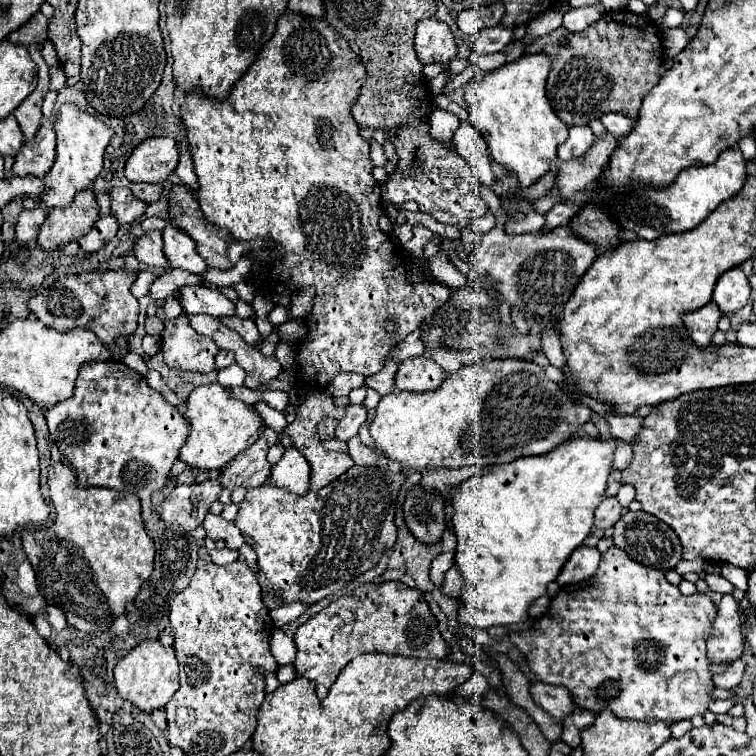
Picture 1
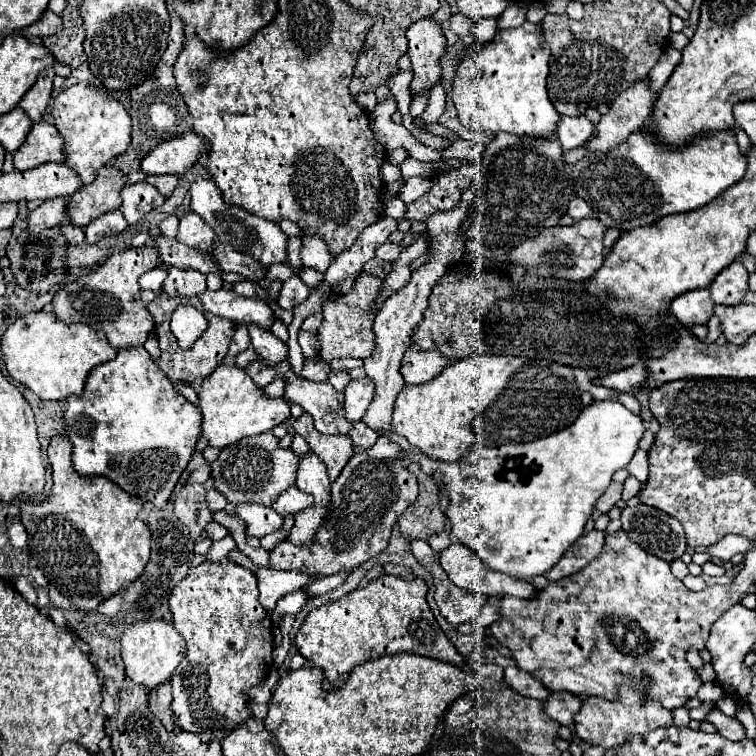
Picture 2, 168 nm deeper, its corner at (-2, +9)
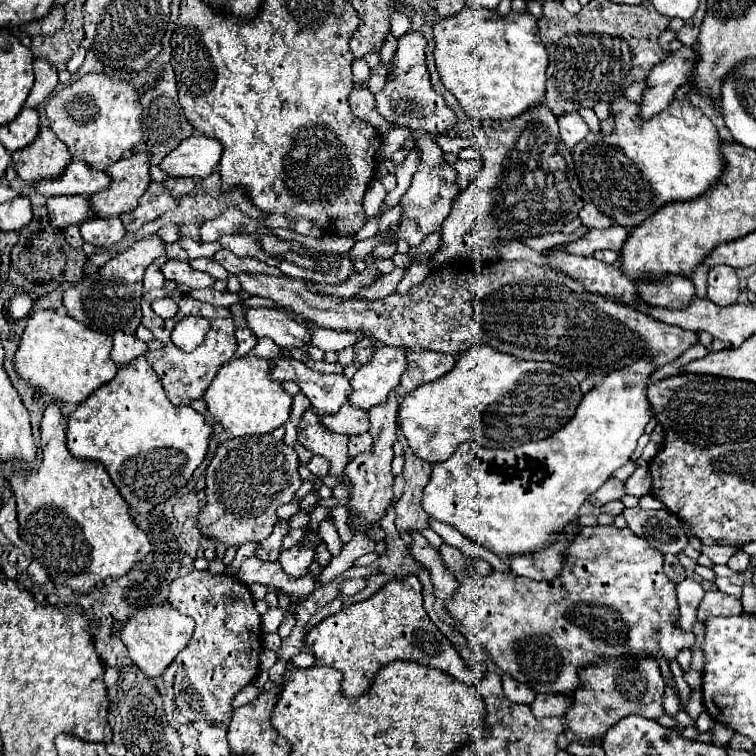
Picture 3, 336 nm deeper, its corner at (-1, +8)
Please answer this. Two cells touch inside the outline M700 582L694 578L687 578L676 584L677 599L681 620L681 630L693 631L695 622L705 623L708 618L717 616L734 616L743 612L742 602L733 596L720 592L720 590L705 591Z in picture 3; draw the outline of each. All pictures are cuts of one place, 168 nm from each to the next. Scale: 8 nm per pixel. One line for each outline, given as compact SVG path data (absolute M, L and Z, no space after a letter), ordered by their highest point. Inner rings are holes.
M687 577L682 582L679 582L679 584L676 584L681 630L693 631L695 622L698 622L697 608L706 592L701 585L694 578Z
M720 590L706 591L697 608L698 622L705 623L708 618L734 616L743 612L742 602Z

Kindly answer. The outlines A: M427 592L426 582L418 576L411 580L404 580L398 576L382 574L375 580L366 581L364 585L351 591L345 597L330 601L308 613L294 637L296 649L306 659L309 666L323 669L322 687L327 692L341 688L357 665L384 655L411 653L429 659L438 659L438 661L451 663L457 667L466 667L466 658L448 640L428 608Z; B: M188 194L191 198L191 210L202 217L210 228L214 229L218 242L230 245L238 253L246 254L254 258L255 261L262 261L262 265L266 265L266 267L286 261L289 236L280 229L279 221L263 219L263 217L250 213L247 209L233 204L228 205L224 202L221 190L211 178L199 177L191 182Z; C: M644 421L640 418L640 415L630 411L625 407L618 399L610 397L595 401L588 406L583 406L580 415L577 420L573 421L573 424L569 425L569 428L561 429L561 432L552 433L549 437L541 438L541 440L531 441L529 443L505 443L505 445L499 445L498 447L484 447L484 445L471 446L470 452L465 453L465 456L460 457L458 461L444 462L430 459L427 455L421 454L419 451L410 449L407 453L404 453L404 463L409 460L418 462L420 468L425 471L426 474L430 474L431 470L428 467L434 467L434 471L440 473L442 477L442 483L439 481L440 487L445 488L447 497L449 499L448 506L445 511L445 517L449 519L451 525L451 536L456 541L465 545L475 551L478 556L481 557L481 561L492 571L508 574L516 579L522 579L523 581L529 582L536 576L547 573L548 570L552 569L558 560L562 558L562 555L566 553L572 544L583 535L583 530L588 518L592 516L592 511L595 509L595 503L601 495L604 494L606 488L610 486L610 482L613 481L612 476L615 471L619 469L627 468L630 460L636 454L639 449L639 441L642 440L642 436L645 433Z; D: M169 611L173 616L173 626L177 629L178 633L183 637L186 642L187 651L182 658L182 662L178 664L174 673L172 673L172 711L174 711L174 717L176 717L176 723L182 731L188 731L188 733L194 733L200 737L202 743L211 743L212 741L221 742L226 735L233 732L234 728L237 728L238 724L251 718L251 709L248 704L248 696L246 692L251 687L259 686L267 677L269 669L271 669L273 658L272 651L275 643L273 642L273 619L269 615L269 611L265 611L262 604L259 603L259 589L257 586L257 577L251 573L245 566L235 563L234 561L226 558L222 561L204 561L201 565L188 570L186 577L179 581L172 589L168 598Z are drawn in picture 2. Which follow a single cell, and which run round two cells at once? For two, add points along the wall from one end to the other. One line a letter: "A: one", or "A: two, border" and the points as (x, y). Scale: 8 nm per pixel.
A: one
B: one
C: one
D: one

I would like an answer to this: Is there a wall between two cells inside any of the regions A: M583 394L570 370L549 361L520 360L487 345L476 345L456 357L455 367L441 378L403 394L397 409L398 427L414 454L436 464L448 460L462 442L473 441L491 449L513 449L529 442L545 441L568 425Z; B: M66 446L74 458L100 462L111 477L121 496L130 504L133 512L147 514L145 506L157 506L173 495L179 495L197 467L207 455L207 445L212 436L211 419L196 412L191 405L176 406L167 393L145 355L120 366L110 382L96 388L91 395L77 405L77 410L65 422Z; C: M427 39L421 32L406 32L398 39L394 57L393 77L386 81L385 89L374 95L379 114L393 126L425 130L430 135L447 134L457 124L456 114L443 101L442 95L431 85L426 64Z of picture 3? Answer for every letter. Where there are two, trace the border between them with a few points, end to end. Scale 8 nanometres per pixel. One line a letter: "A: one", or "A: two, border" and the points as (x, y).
A: one
B: one
C: one

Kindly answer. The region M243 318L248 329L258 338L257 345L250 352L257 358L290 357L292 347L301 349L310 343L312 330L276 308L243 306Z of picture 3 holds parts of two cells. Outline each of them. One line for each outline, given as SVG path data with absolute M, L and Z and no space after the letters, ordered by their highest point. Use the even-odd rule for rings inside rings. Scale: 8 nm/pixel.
M243 306L243 318L258 339L266 337L281 349L301 349L310 343L312 330L276 308Z
M266 337L258 339L257 345L251 350L250 354L257 358L272 359L279 355L290 357L290 349L281 349L280 346L274 345Z

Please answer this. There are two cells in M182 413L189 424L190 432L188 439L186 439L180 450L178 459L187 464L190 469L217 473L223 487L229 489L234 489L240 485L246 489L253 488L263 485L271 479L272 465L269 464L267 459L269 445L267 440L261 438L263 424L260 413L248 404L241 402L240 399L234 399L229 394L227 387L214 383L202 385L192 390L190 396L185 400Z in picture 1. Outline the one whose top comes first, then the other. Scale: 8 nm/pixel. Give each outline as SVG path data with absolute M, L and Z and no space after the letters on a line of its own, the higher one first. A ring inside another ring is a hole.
M219 383L202 385L192 390L185 400L182 413L190 432L178 459L193 470L217 473L239 452L260 439L263 431L260 413L240 399L234 399L227 387Z
M260 438L225 464L217 472L223 487L234 489L242 485L247 489L268 482L272 469L267 459L268 447L267 440Z

